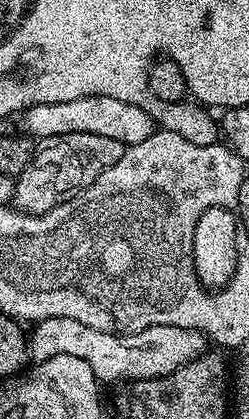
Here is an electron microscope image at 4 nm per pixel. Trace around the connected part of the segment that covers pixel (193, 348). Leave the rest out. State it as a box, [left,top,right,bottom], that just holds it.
[28,317,208,384]

